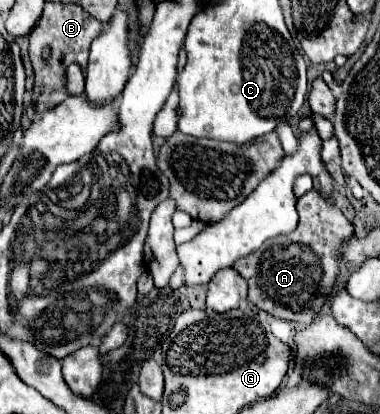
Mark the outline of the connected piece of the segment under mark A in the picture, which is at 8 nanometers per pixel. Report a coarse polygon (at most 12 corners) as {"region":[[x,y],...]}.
{"region":[[317,190],[299,226],[233,268],[249,300],[307,326],[337,284],[353,224]]}

